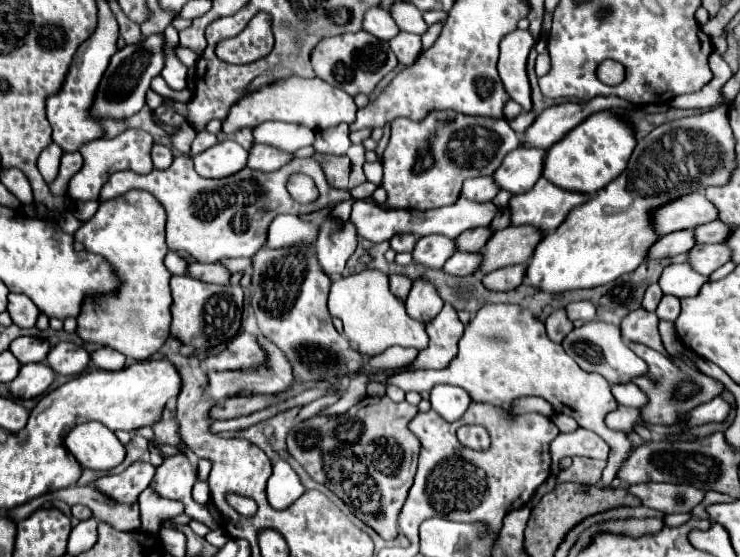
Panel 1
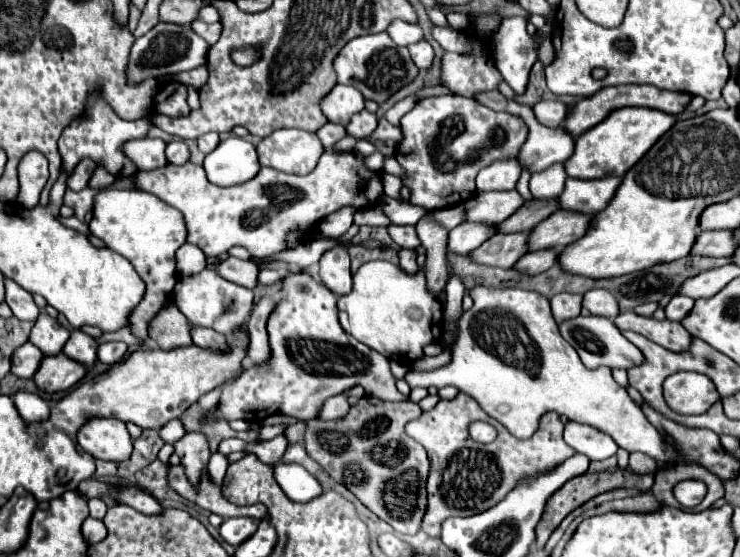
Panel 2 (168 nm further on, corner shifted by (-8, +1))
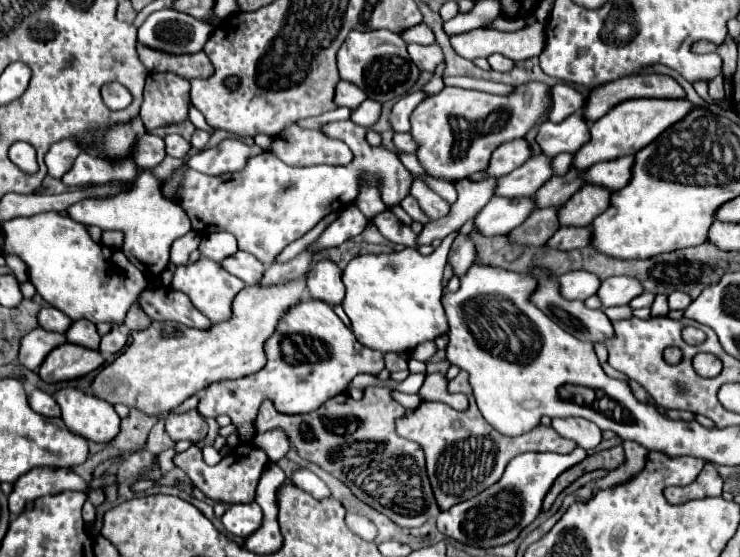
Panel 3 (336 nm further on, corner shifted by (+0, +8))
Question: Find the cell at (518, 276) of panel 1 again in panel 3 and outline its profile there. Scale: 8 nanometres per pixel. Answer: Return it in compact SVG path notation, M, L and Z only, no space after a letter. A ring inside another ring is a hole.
M559 228L553 238L549 238L549 248L553 250L575 250L587 246L591 240L591 228Z

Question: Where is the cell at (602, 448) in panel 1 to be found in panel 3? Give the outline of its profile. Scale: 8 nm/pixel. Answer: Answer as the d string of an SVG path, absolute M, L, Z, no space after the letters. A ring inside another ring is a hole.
M555 418L553 428L563 438L575 440L577 446L583 448L583 450L593 450L603 440L601 430L585 418Z

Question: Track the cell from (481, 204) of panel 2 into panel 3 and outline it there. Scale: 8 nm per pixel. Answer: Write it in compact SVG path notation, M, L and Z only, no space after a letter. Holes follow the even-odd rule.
M543 154L527 160L523 166L519 166L511 174L497 180L495 196L501 196L501 198L533 196L539 190L539 186L545 184L553 176L549 162L551 158Z

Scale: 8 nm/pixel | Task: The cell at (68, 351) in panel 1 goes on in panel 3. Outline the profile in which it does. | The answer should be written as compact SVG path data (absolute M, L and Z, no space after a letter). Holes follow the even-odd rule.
M75 320L69 326L69 330L65 332L65 338L71 344L79 344L79 346L85 346L85 348L91 348L91 350L97 350L99 340L101 340L97 330L95 330L95 324L89 322L89 320Z

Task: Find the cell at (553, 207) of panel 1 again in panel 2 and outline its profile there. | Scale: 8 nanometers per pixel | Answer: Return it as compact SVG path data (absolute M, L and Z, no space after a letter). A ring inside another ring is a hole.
M605 177L593 181L567 179L565 191L557 199L561 203L561 209L573 209L573 211L595 215L601 209L605 209L605 205L609 205L621 181L623 177Z

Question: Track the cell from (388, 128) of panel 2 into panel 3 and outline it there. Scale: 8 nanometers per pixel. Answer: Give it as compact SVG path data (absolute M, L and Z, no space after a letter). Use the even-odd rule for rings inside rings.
M411 92L395 102L395 106L389 114L389 124L391 124L393 132L407 132L409 130L409 114L415 110L415 106L423 98L425 98L423 92Z

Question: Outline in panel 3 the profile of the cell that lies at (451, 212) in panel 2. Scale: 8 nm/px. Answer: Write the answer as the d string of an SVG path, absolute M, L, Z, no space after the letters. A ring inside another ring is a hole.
M523 138L505 142L491 154L489 168L485 170L485 178L489 178L491 174L493 174L493 178L501 178L501 176L513 172L523 162L527 162L529 156L531 156L529 144Z

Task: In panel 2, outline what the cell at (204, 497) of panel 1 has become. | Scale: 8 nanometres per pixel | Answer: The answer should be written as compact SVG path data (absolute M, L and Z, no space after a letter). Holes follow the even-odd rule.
M223 453L211 455L211 461L209 461L209 477L211 477L215 483L221 485L227 467L229 467L229 459L227 459Z

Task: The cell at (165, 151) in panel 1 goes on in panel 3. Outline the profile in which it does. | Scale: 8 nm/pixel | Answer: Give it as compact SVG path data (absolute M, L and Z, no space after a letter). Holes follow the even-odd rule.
M179 134L165 136L165 150L167 150L169 156L173 156L173 158L185 158L189 148L191 148L191 144L187 140L183 140Z

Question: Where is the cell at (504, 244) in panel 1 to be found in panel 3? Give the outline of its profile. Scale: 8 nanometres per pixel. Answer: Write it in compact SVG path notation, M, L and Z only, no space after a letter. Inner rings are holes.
M583 186L577 194L573 194L573 198L569 198L569 202L559 208L559 226L591 226L597 214L603 214L607 210L609 196L609 190L597 186Z

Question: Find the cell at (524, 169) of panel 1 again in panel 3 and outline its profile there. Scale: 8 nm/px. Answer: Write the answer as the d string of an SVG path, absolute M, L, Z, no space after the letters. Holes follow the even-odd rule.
M571 114L559 124L545 120L539 126L537 144L541 146L543 154L553 158L559 152L577 152L589 140L589 124L585 122L583 114Z

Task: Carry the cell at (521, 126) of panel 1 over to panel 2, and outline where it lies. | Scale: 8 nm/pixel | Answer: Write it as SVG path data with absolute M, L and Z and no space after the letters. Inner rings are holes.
M539 101L533 107L533 113L541 125L559 127L569 113L569 105L565 105L563 101Z

